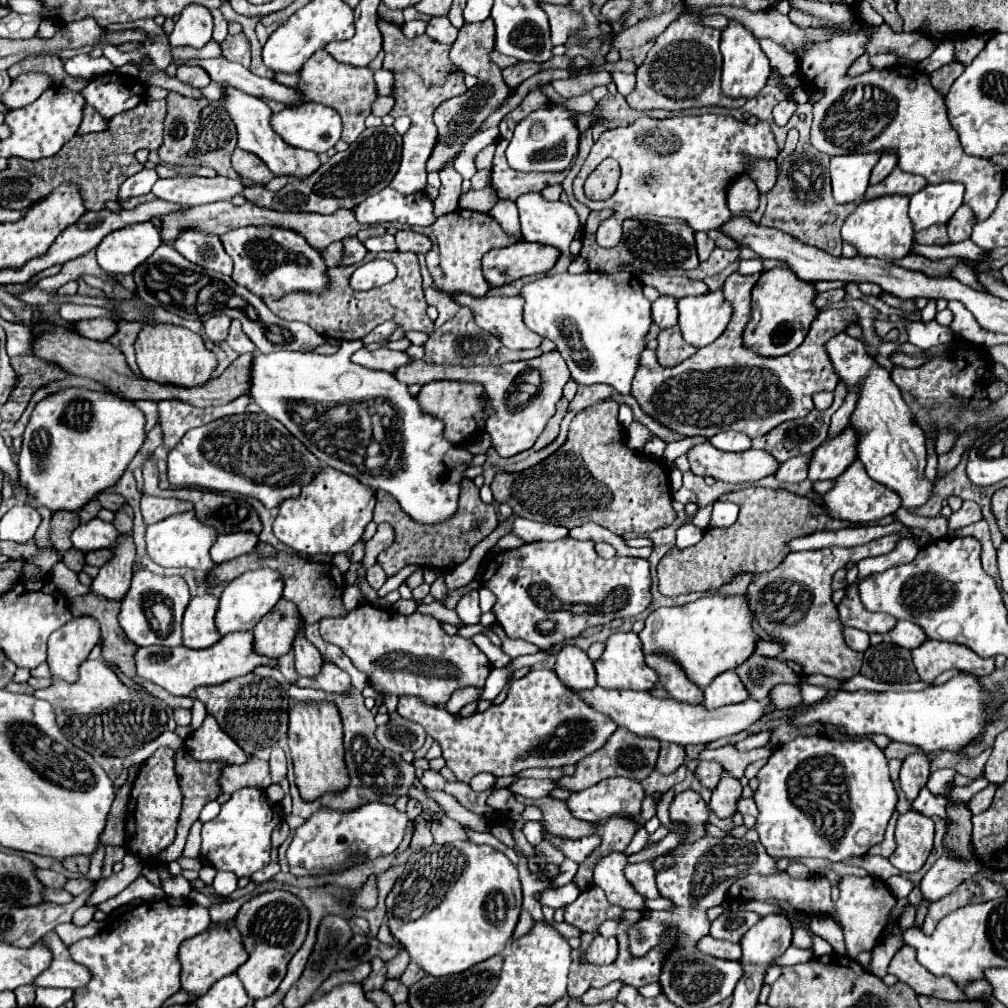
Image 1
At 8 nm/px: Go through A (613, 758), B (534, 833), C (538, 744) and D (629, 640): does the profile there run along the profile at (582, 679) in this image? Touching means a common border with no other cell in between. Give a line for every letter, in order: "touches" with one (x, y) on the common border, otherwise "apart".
A: apart
B: apart
C: touches (563, 683)
D: touches (595, 674)

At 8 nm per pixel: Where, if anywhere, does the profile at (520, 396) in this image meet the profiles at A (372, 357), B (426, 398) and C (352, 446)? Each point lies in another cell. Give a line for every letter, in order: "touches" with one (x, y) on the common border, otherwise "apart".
A: touches (402, 366)
B: touches (460, 379)
C: touches (399, 379)

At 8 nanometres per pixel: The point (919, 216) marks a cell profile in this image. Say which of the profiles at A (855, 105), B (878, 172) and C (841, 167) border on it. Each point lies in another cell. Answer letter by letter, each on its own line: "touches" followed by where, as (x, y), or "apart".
A: touches (951, 181)
B: apart
C: apart

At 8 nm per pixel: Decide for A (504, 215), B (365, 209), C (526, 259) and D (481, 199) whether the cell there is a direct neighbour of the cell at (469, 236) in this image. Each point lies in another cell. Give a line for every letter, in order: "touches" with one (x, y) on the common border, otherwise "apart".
A: touches (502, 226)
B: touches (421, 225)
C: touches (488, 251)
D: touches (473, 210)

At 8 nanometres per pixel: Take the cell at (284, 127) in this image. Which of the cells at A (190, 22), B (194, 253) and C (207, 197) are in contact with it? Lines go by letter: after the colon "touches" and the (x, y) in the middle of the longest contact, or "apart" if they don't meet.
A: apart
B: apart
C: apart

